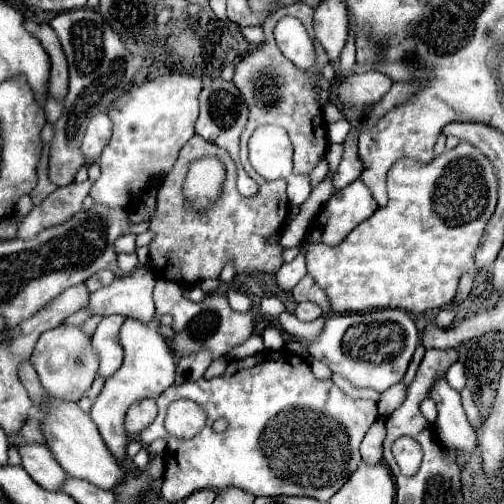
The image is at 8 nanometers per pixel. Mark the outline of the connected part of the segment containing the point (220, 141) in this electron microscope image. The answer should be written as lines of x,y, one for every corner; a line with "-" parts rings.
218,77
218,79
204,85
204,89
200,93
200,117
196,123
196,133
230,153
232,161
236,163
236,171
238,171
238,191
242,195
254,195
256,193
256,181
252,177
248,177
248,173
242,169
242,165
238,161
240,135
242,135
246,123
248,123
248,107
240,99
240,91
236,89
234,83
228,83
228,81

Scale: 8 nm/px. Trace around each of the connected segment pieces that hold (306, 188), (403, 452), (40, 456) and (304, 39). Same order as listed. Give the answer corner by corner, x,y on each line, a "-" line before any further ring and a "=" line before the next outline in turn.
288,175
288,199
292,205
302,205
310,195
310,175
=
400,437
392,445
392,453
400,465
402,475
414,475
419,470
423,451
416,439
412,437
=
32,443
32,447
18,447
22,455
22,467
44,489
58,491
66,479
66,471
56,463
48,447
=
286,17
284,23
278,23
276,41
284,51
284,57
288,57
298,69
310,69
316,65
314,43
298,19

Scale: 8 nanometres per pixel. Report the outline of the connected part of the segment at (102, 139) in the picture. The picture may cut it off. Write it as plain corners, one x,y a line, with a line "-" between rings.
98,113
90,119
86,135
84,135
84,143
82,143
82,151
86,155
86,161
94,161
100,157
102,149
108,145
112,135
112,121
106,113

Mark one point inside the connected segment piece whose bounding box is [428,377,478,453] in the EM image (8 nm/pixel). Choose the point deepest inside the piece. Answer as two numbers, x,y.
454,430

